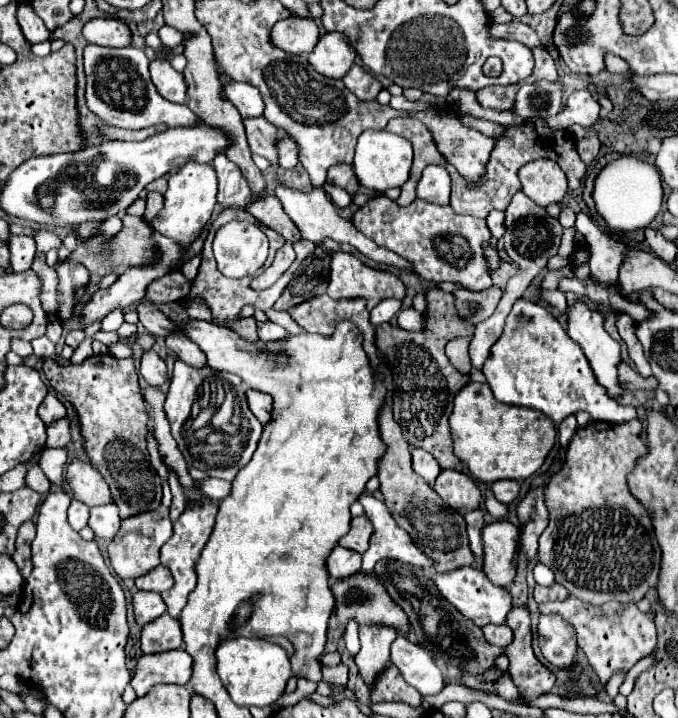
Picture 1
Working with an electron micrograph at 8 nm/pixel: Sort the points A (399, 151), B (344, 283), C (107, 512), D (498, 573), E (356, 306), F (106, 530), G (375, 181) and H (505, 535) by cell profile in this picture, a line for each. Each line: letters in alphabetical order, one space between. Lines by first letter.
A G
B
C F
D H
E

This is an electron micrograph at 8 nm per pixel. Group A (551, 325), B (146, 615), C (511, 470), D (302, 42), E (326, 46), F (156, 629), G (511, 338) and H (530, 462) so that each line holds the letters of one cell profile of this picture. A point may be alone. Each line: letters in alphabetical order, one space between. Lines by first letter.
A G
B
C H
D
E
F

